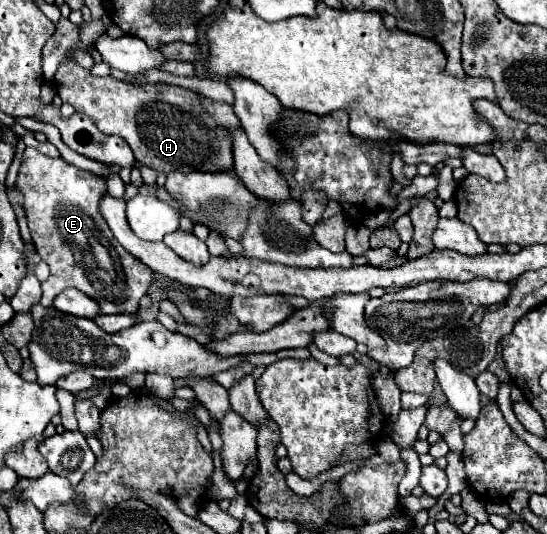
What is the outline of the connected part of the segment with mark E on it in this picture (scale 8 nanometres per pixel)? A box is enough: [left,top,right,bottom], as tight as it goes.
[16,148,154,314]

